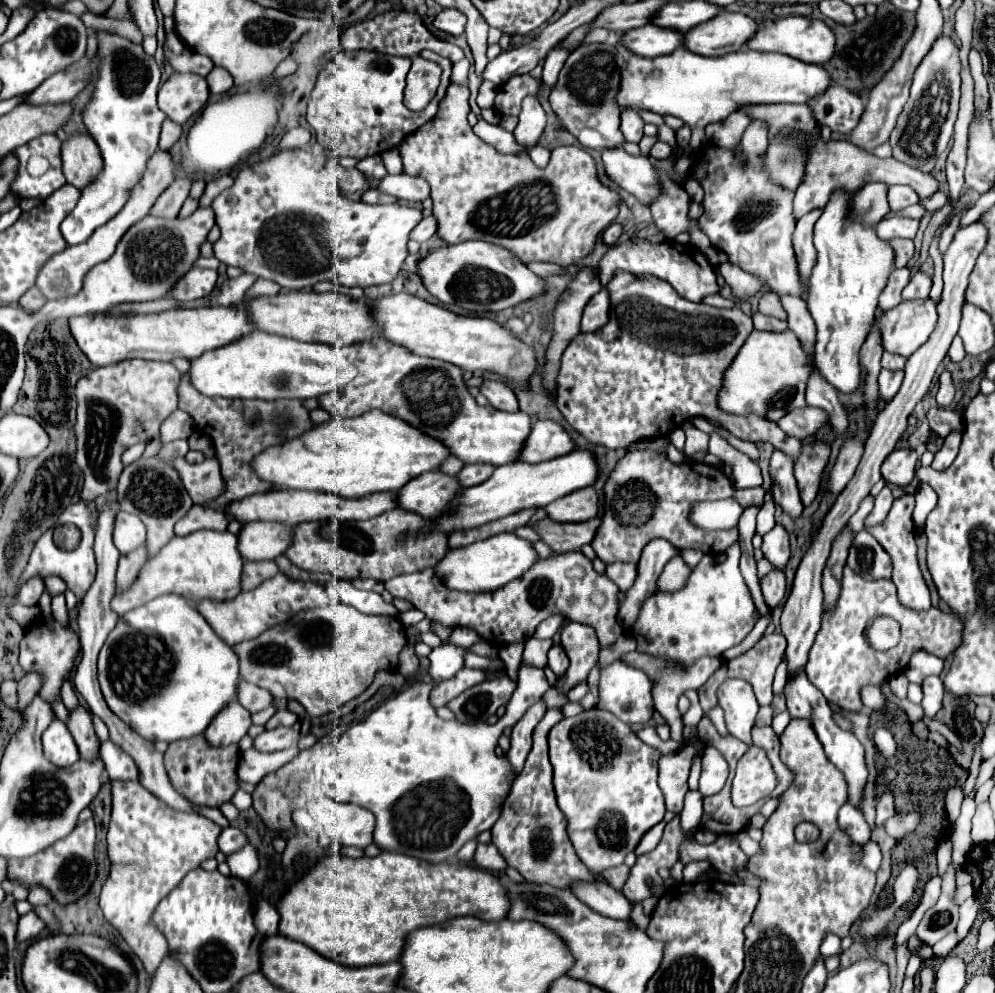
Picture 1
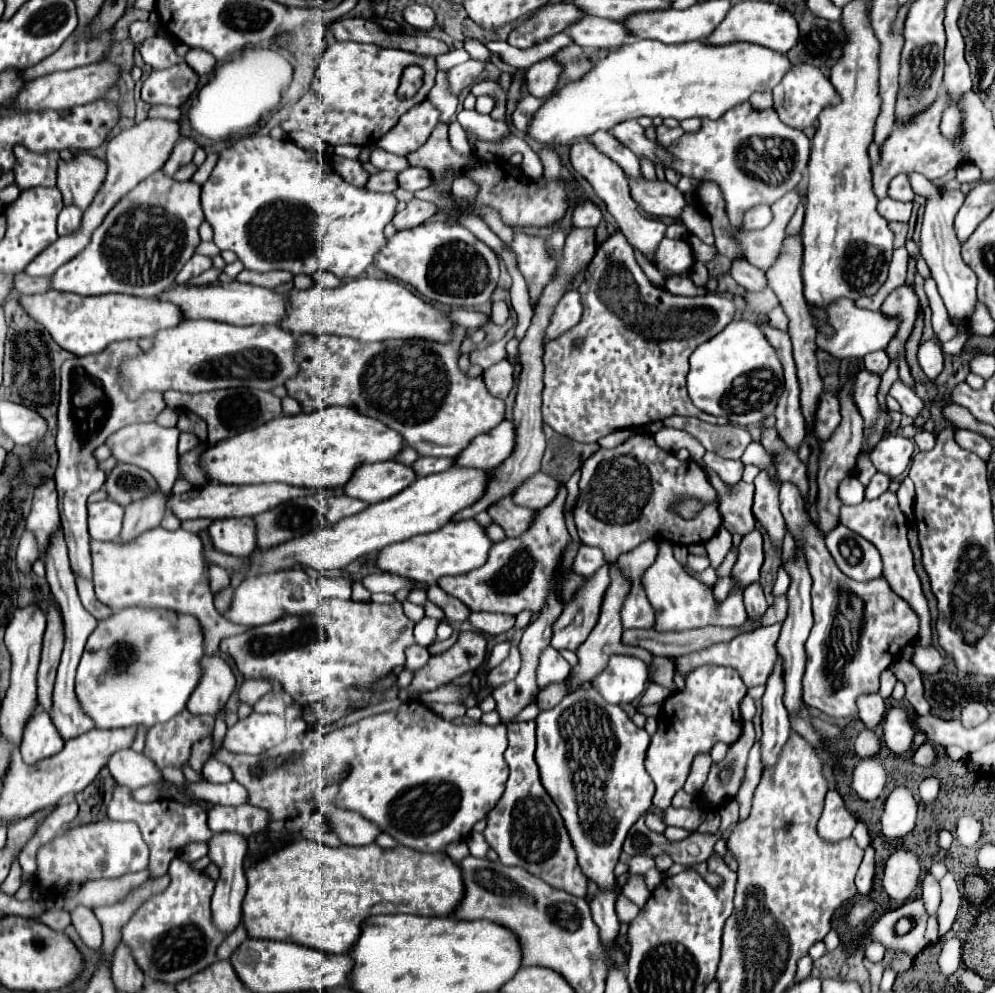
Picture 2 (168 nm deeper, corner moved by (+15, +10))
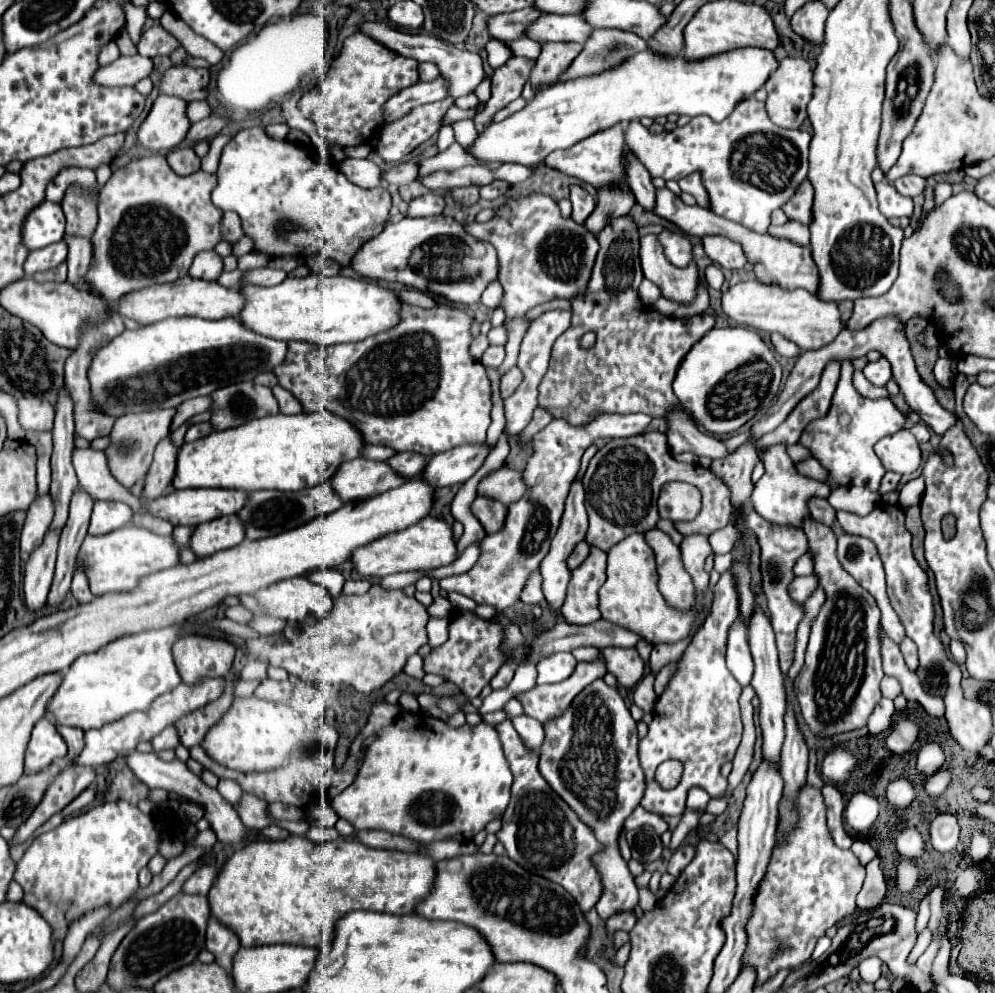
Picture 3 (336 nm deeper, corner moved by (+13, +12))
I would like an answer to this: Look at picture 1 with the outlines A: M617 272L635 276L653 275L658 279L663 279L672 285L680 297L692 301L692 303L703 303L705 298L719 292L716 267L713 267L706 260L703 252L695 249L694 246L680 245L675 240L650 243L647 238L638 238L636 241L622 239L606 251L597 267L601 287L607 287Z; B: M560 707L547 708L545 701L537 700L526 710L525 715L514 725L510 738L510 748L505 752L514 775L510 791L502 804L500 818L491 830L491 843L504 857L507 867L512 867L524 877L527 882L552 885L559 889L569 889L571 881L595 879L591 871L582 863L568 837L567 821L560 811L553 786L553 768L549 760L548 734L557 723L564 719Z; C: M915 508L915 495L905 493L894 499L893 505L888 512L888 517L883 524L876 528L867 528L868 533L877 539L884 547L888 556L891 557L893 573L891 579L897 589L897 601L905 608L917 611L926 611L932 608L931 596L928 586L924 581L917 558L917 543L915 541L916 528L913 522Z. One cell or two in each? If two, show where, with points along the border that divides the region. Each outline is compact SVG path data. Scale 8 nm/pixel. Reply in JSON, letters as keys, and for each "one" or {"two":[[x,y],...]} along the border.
{"A":"one","B":{"two":[[547,708],[532,729],[532,742],[523,768],[514,776]]},"C":"one"}

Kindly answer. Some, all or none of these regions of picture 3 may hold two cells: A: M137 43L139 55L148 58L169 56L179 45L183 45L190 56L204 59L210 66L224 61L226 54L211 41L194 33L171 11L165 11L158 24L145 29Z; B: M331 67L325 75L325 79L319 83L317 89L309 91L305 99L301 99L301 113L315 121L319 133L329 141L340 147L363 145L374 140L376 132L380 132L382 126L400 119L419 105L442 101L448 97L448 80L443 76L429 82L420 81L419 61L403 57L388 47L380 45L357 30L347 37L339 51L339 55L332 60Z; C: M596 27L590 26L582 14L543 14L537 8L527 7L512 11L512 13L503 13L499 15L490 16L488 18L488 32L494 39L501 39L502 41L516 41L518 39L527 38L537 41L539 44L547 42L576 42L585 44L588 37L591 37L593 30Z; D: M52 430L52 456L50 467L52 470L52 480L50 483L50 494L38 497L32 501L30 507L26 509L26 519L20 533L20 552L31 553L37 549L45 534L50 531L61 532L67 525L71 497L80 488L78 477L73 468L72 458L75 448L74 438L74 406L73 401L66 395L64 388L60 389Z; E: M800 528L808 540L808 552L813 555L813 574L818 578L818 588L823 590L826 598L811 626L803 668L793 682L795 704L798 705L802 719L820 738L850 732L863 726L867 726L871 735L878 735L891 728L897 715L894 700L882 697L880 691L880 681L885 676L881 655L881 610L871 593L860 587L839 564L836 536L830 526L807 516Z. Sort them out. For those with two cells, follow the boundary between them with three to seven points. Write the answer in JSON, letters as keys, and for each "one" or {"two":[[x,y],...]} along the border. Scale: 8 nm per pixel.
{"A":{"two":[[158,23],[170,33],[180,44]]},"B":{"two":[[420,82],[396,92],[384,103],[384,125]]},"C":{"two":[[545,15],[538,16],[532,21],[525,28],[525,34]]},"D":{"two":[[50,494],[53,515],[48,527],[49,529]]},"E":{"two":[[882,697],[867,717],[867,725]]}}

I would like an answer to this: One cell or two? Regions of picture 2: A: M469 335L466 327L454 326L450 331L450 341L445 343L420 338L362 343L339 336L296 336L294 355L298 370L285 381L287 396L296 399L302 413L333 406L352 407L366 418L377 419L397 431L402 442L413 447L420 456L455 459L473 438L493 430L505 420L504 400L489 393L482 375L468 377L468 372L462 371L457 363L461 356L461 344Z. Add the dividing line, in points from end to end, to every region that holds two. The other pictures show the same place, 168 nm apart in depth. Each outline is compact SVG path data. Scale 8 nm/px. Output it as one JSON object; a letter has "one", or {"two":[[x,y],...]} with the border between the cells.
{"A":"one"}

